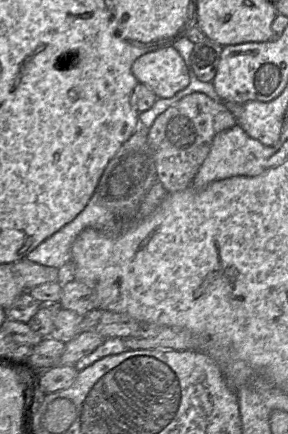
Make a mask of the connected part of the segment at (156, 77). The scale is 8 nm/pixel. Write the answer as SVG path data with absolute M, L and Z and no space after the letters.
M164 46L143 54L133 62L131 72L138 82L148 86L157 98L170 98L189 84L187 66L173 46Z

